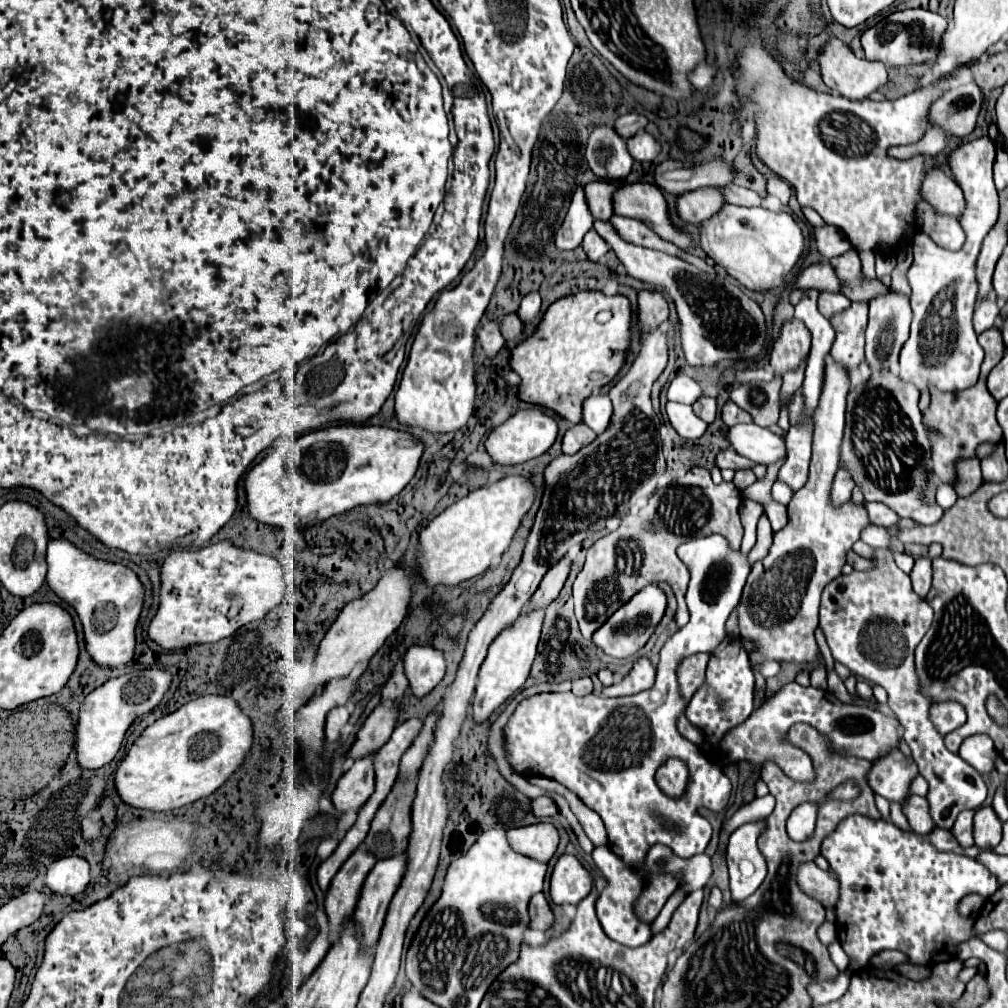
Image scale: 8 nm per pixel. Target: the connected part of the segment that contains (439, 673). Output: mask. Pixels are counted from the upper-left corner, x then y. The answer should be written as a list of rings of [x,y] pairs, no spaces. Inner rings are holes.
[[[413,645],[405,653],[405,675],[415,697],[427,695],[445,675],[443,651],[431,645]]]

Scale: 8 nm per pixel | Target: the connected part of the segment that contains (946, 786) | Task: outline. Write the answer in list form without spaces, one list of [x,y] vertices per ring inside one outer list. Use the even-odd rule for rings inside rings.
[[[875,549],[875,563],[877,567],[873,571],[853,571],[851,575],[841,575],[837,579],[833,579],[821,595],[821,609],[819,609],[819,627],[827,639],[827,645],[831,649],[831,655],[837,663],[845,665],[853,675],[865,679],[871,685],[881,685],[887,695],[889,695],[889,709],[893,711],[893,715],[899,719],[899,723],[903,725],[903,739],[905,743],[911,747],[913,759],[919,767],[919,773],[927,779],[929,783],[929,793],[927,793],[927,801],[933,813],[933,821],[937,821],[937,827],[941,829],[951,829],[957,815],[963,809],[979,809],[987,797],[987,787],[983,777],[971,767],[967,765],[957,753],[951,753],[945,747],[943,735],[935,729],[935,725],[929,719],[929,709],[933,705],[933,699],[929,695],[923,693],[921,687],[921,679],[915,671],[915,647],[919,645],[919,641],[923,639],[925,631],[929,631],[931,623],[933,623],[933,609],[927,605],[925,599],[917,597],[917,593],[911,587],[909,575],[903,573],[891,553],[887,549]]]

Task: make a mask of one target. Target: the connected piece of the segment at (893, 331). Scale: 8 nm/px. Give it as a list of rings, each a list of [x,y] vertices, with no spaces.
[[[887,293],[885,297],[875,297],[869,303],[869,327],[867,327],[867,343],[865,357],[871,371],[897,371],[899,353],[909,339],[909,323],[911,323],[911,307],[909,299],[897,293]]]

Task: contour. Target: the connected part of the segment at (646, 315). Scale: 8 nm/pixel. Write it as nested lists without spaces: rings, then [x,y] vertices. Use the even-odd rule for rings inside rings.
[[[639,291],[639,325],[651,331],[669,317],[669,303],[661,291]]]

